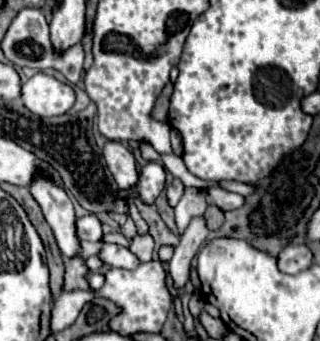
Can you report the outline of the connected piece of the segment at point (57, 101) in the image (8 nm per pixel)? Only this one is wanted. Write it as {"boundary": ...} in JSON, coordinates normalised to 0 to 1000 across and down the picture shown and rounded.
{"boundary":[[[109,214],[66,249],[66,302],[122,343],[209,331],[234,302],[234,273],[153,214]]]}

